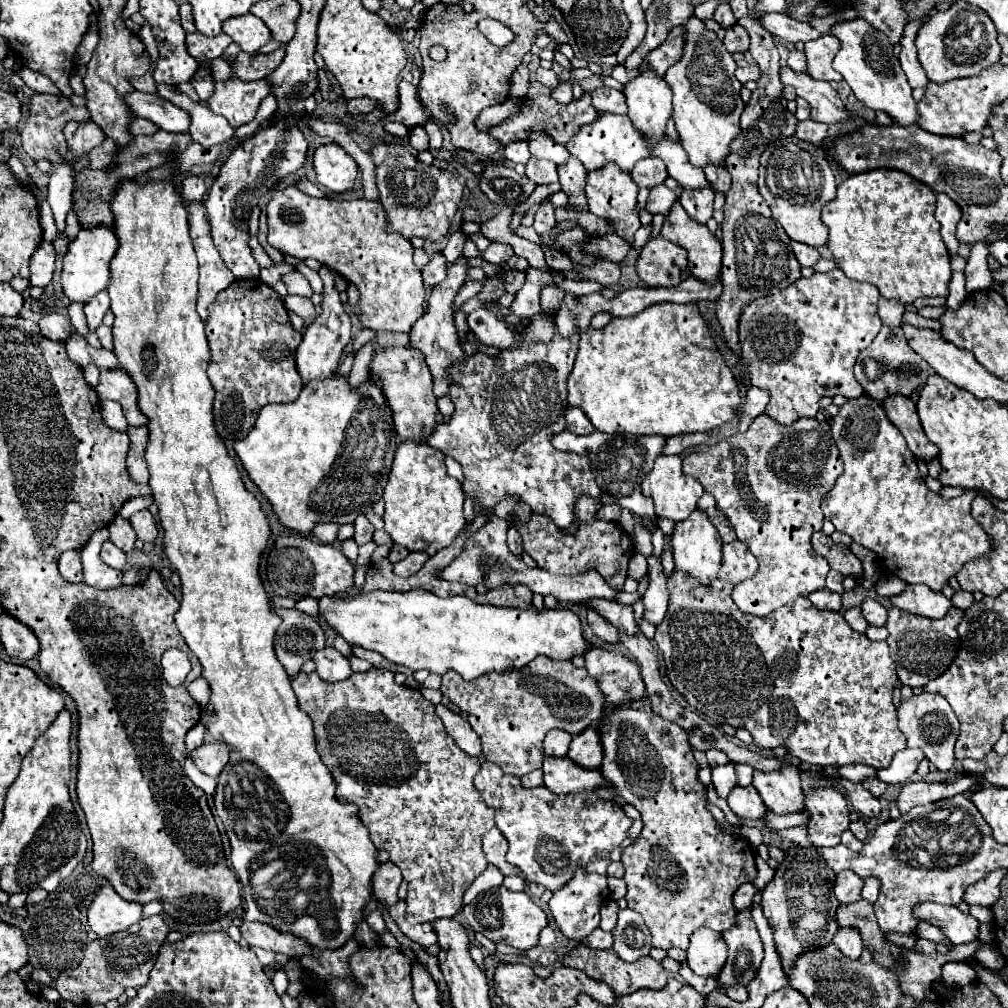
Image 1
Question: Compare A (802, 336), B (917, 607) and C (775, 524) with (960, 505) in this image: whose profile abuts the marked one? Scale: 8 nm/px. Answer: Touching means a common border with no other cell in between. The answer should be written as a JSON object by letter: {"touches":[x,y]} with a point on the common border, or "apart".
{"A":{"touches":[856,397]},"B":{"touches":[926,586]},"C":{"touches":[839,474]}}

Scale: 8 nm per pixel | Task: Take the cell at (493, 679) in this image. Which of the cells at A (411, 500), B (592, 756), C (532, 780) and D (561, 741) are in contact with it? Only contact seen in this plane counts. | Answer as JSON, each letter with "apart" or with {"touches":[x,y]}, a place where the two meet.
{"A":"apart","B":{"touches":[584,729]},"C":{"touches":[530,771]},"D":{"touches":[548,731]}}

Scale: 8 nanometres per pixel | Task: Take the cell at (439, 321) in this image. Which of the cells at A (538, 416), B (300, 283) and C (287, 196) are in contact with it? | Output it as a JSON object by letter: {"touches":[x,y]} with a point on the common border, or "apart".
{"A":{"touches":[449,375]},"B":"apart","C":{"touches":[416,321]}}

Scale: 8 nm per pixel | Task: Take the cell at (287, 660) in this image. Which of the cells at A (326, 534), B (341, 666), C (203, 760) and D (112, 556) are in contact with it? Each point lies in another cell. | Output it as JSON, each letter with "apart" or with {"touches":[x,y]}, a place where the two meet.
{"A":"apart","B":{"touches":[317,651]},"C":"apart","D":"apart"}

